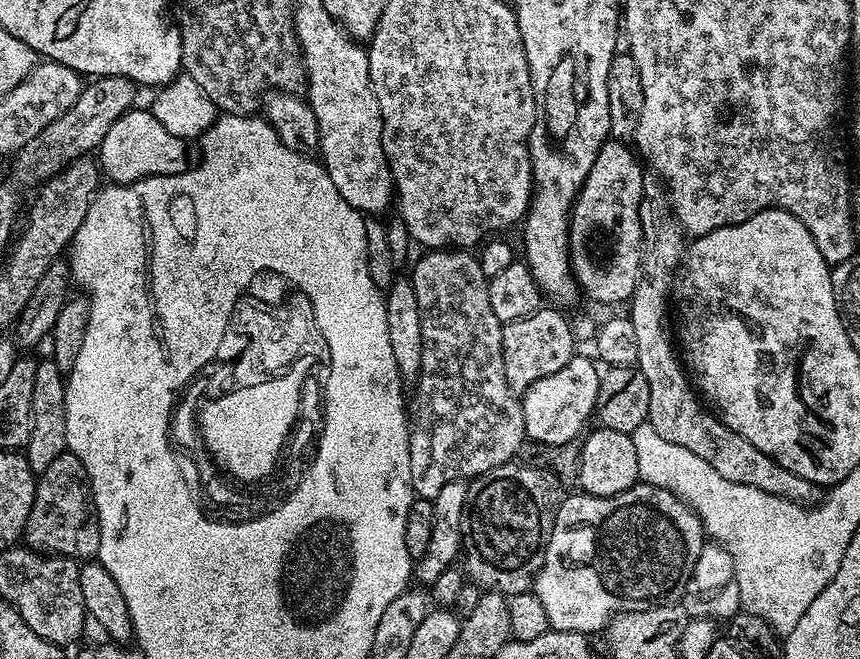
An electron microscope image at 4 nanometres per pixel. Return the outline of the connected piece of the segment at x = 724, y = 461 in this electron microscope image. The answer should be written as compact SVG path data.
M648 204L648 220L656 220L656 224L660 224L660 236L656 236L656 248L652 248L652 256L648 256L648 268L640 268L640 281L636 283L630 301L634 334L638 337L636 364L645 375L650 388L647 423L652 424L654 430L658 430L658 434L662 434L662 438L669 442L675 442L677 446L688 444L686 450L710 462L710 466L714 466L714 470L718 470L718 474L722 474L722 478L730 482L754 486L758 490L766 490L766 494L781 496L796 504L819 505L822 499L821 485L794 474L794 470L786 470L786 466L762 454L762 450L758 450L754 442L746 442L742 434L734 434L730 426L726 426L723 420L705 407L701 397L694 391L682 367L681 357L674 347L669 321L668 324L664 321L670 316L670 293L674 288L674 277L682 268L686 233L676 223L670 204Z

